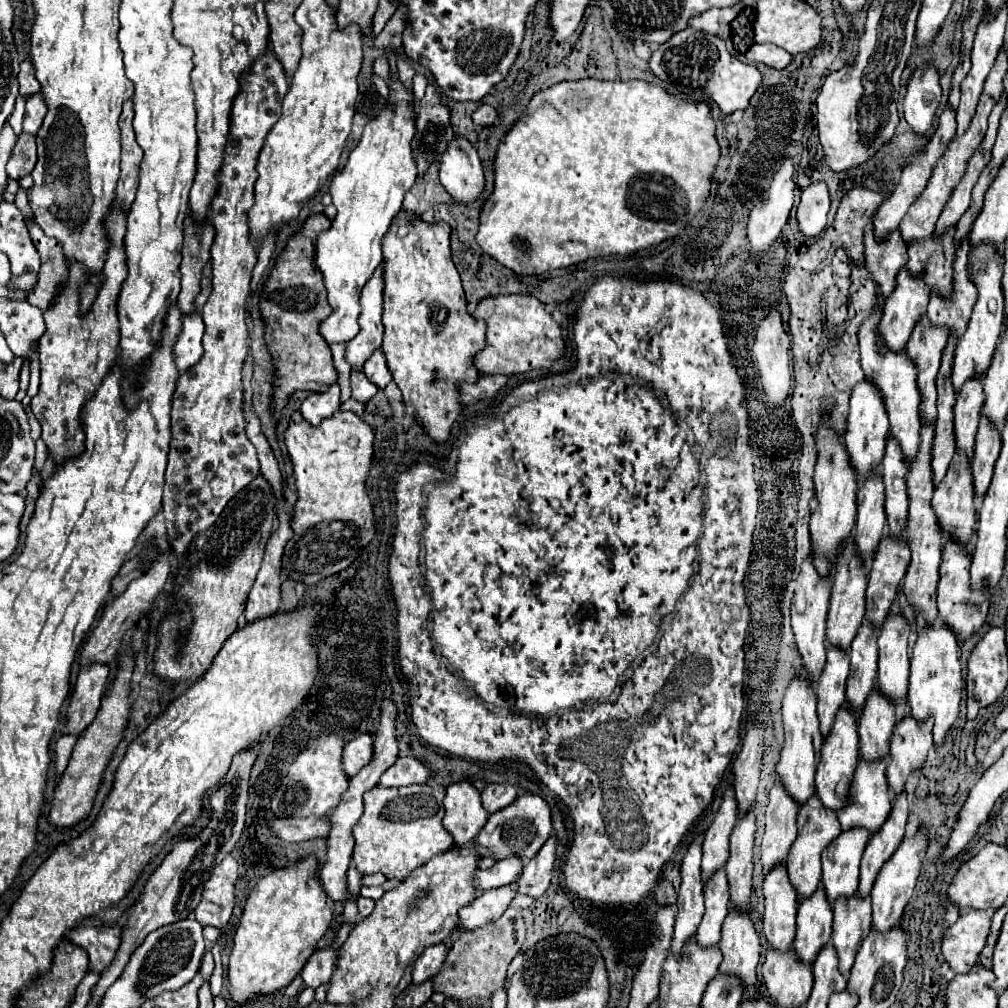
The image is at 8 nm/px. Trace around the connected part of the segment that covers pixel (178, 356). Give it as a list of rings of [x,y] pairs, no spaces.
[[[197,312],[183,314],[181,322],[183,322],[181,332],[173,344],[173,358],[175,358],[179,374],[183,374],[185,370],[189,370],[193,364],[197,364],[201,360],[201,356],[203,356],[201,338],[205,332],[201,314],[197,314]]]

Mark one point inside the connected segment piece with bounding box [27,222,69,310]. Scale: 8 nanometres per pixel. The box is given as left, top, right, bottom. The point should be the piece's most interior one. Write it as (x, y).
(53, 272)

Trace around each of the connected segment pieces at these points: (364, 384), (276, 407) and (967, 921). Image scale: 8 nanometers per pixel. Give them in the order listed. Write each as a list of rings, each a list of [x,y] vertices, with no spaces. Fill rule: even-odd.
[[[361,370],[351,372],[351,398],[357,402],[369,402],[377,394],[375,384],[371,384]]]
[[[313,214],[305,220],[303,230],[289,238],[285,250],[277,256],[275,266],[263,290],[259,294],[259,312],[265,324],[265,344],[273,358],[273,412],[279,412],[287,398],[297,390],[325,392],[337,382],[331,350],[319,334],[319,324],[331,314],[323,276],[315,266],[315,236],[331,226],[331,220],[323,214]]]
[[[971,910],[959,916],[959,920],[943,934],[941,952],[945,962],[955,974],[967,974],[985,946],[991,926],[991,916],[985,910]]]

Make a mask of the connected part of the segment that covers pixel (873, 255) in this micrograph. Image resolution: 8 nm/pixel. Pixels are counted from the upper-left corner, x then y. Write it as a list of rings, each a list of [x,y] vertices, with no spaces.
[[[867,224],[865,230],[865,266],[883,296],[889,296],[895,288],[897,272],[907,264],[907,246],[899,238],[899,230],[891,230],[883,242],[877,242],[873,236],[873,224]]]

